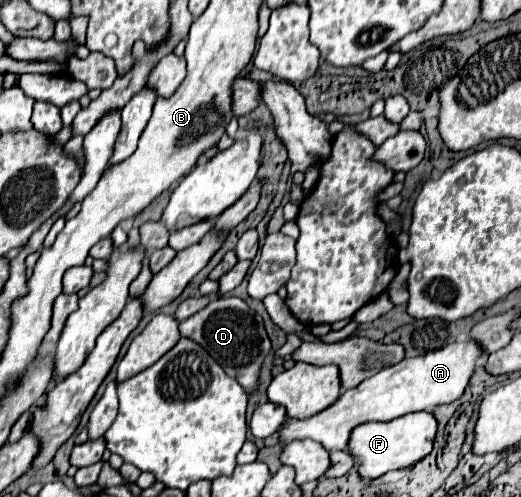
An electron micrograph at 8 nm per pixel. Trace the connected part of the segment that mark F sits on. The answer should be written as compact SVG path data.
M413 412L391 422L365 422L359 424L349 436L347 452L355 458L357 474L363 480L377 480L387 472L407 468L417 464L433 450L433 440L437 432L437 420L431 412Z

